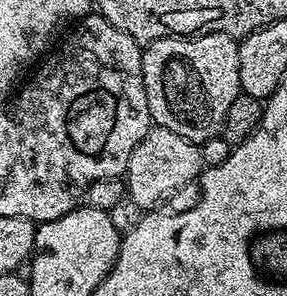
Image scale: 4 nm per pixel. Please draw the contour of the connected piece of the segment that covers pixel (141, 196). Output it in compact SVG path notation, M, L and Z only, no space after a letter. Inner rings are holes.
M151 127L150 132L132 150L132 158L124 173L124 188L129 200L143 210L154 210L159 207L161 200L169 198L173 192L181 190L185 184L199 179L204 165L201 147L188 138L180 138L180 134L172 134L167 128Z

